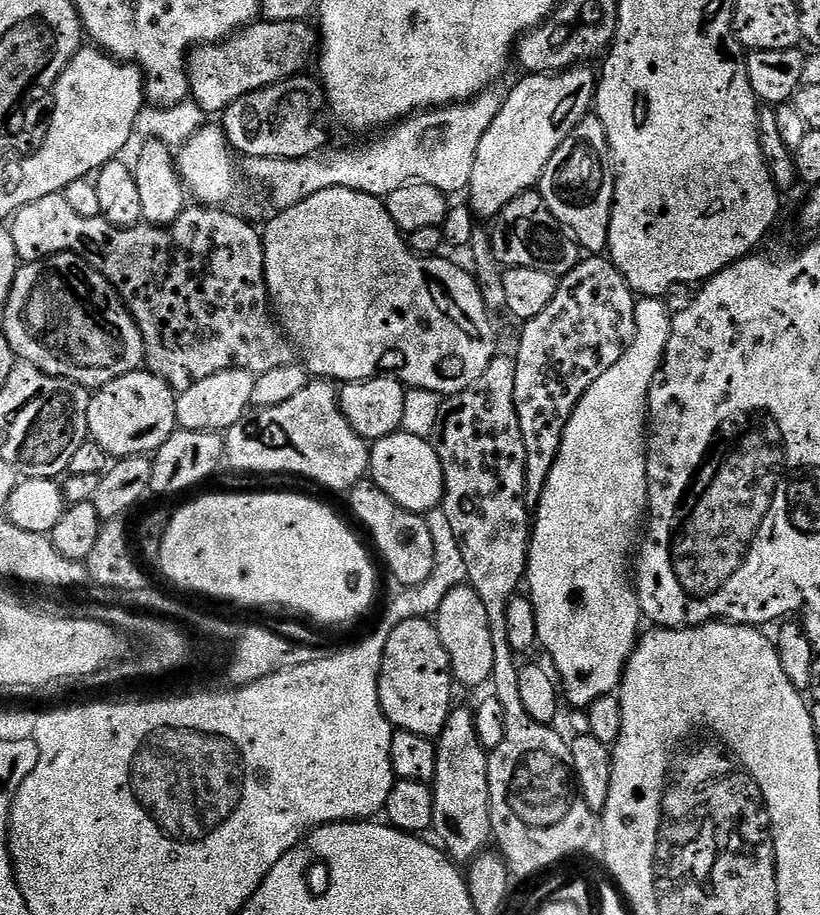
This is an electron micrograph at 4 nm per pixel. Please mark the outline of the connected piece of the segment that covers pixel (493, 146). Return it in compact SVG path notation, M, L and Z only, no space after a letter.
M577 66L555 74L528 74L523 77L525 80L513 86L512 93L504 96L504 104L498 110L494 122L490 122L490 130L482 134L478 158L474 158L474 174L470 174L466 189L467 203L477 217L499 216L515 196L533 191L539 185L550 158L554 158L554 150L558 150L558 146L562 146L562 142L566 142L572 131L593 111L598 76L590 69L588 66Z

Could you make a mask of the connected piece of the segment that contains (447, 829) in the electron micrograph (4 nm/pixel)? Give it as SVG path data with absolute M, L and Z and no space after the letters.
M471 707L453 708L442 734L436 740L436 753L436 777L430 785L434 794L434 822L431 831L440 835L439 843L443 851L457 865L467 866L489 847L493 839L488 781L490 752L478 738L476 713Z

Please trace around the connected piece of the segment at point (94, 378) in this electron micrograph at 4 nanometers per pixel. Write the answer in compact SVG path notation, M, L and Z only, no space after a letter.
M59 252L56 256L31 261L21 266L17 270L13 289L10 290L8 303L2 308L2 313L4 313L2 327L6 330L6 336L10 341L10 346L14 350L17 359L38 366L48 376L58 377L61 380L72 380L75 384L82 384L89 390L95 390L104 384L110 383L116 376L125 376L126 374L137 371L145 363L144 339L134 322L134 318L128 312L127 304L125 304L123 298L117 294L111 282L101 272L91 268L85 260L78 258L73 252Z

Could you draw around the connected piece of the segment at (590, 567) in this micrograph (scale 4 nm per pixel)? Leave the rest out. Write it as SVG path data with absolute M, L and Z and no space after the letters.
M660 298L637 299L634 342L580 399L566 426L560 453L530 528L526 592L536 611L538 644L552 659L551 667L558 677L563 699L580 710L587 710L598 698L613 695L619 689L628 659L642 635L642 613L630 575L630 557L632 543L635 540L637 543L648 511L648 391L654 374L662 366L672 333L674 312L664 302Z

